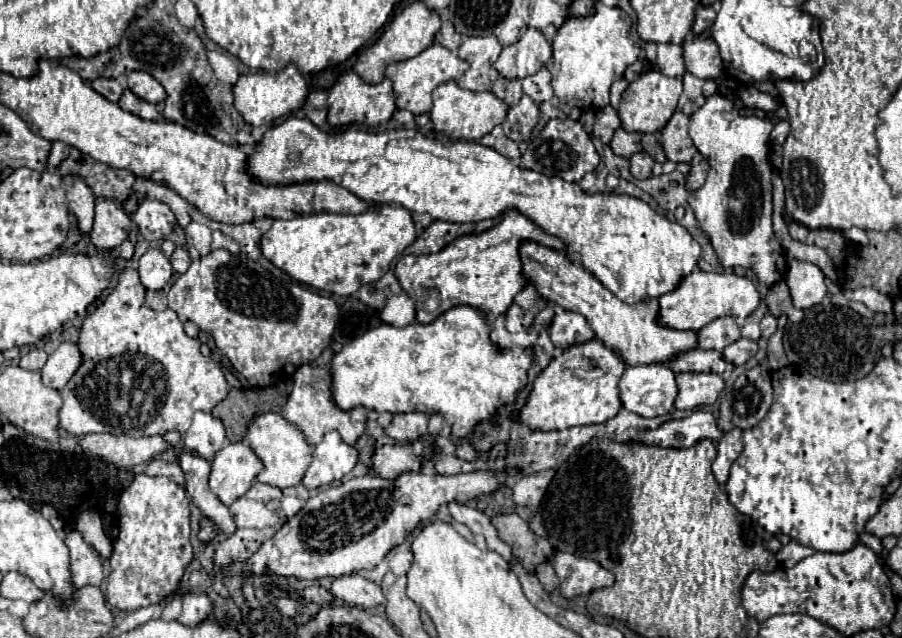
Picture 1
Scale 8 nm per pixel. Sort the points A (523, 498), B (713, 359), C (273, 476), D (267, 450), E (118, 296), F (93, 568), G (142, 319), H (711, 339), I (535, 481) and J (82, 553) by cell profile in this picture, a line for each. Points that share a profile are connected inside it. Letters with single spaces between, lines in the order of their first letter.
A I
B
C D
E G
F J
H

